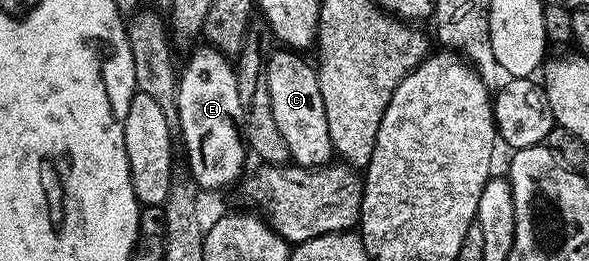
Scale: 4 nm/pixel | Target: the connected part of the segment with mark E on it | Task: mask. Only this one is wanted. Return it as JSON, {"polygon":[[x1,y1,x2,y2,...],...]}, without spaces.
{"polygon":[[201,44,201,47,185,62,185,71,180,71,177,80,177,106,179,116,179,138,185,141,185,156,189,160,187,169,193,175,198,187,205,190,221,190,229,186,237,177,242,177,241,169,247,159,245,137,241,131,243,108,239,104,239,84,234,63,223,52,213,46]]}

